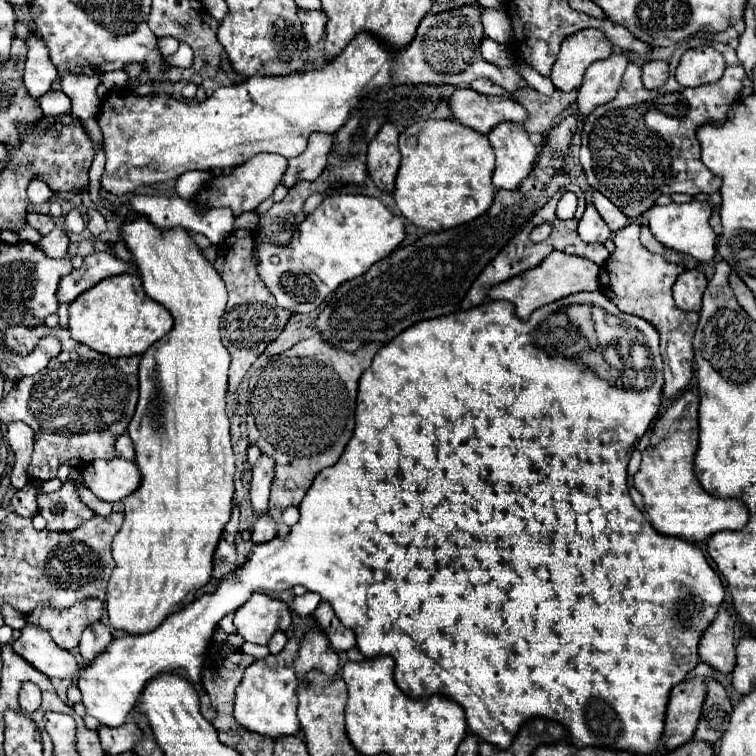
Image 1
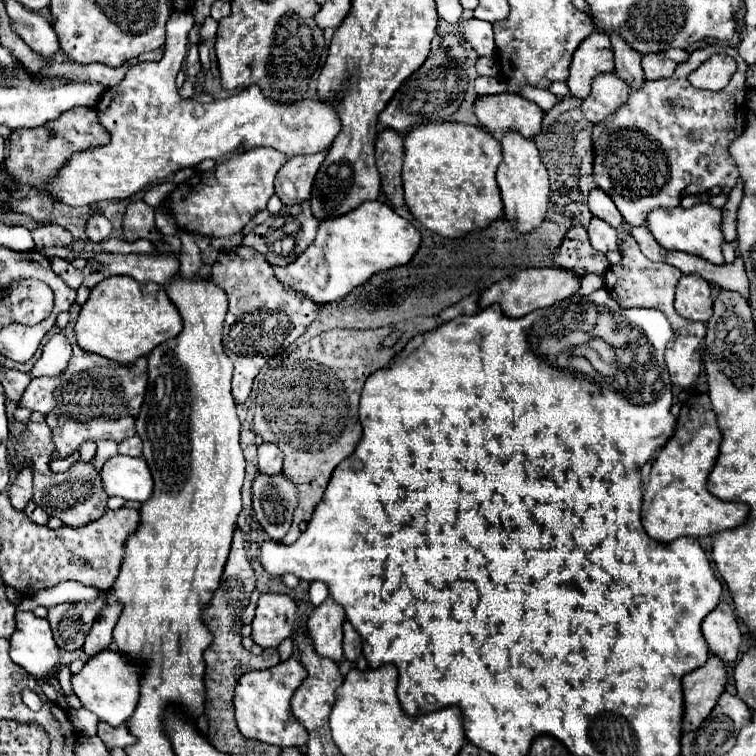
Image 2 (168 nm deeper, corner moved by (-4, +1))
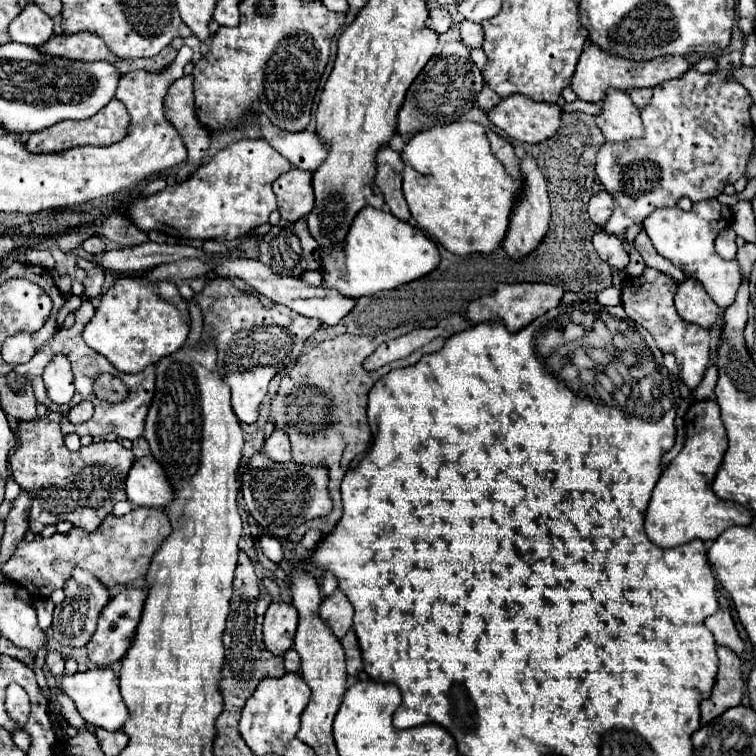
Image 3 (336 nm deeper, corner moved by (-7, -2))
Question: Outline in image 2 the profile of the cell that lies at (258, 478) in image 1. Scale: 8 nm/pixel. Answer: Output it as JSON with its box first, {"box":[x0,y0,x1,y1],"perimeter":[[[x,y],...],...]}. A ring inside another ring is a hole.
{"box":[259,442,283,476],"perimeter":[[[263,442],[259,446],[259,472],[265,476],[277,476],[281,474],[281,464],[283,464],[283,454],[277,446]]]}

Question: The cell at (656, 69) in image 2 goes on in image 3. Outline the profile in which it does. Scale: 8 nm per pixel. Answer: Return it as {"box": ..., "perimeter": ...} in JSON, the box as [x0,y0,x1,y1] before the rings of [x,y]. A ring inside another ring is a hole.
{"box":[572,43,694,103],"perimeter":[[[586,43],[582,55],[580,55],[580,61],[578,61],[578,67],[576,67],[576,73],[572,77],[572,89],[574,93],[582,99],[582,101],[592,101],[592,103],[600,103],[604,101],[606,97],[606,91],[612,87],[612,89],[618,89],[618,91],[630,91],[634,87],[656,87],[658,83],[662,81],[668,81],[668,79],[676,79],[680,77],[682,73],[686,73],[690,67],[692,67],[694,59],[690,57],[656,57],[652,61],[644,61],[644,63],[636,63],[636,61],[630,61],[630,59],[624,59],[624,57],[612,57],[610,53],[606,51],[600,51],[596,45],[592,43]]]}

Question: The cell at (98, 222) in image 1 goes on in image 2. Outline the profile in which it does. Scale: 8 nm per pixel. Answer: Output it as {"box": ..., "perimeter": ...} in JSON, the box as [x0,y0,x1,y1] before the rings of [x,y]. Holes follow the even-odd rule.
{"box":[87,214,111,242],"perimeter":[[[93,214],[87,220],[87,238],[93,242],[101,242],[111,234],[111,222],[103,214]]]}

